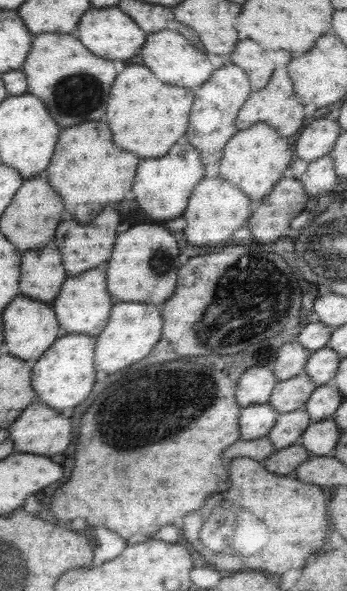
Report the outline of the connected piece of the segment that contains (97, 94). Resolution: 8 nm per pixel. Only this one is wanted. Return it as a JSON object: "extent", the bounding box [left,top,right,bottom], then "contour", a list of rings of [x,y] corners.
{"extent":[20,33,117,127],"contour":[[[48,33],[34,36],[20,70],[27,78],[27,93],[41,99],[61,127],[73,127],[85,121],[101,119],[105,115],[109,87],[117,75],[113,60],[91,53],[75,34]]]}

